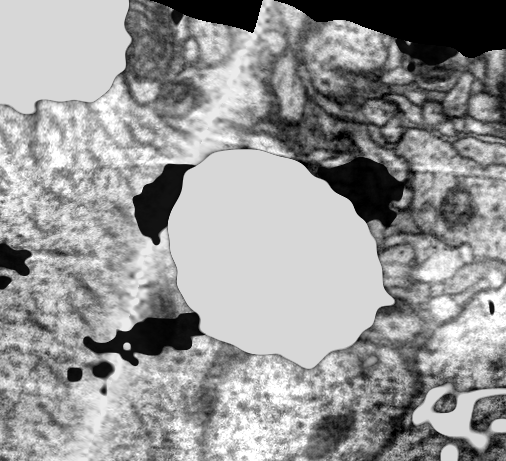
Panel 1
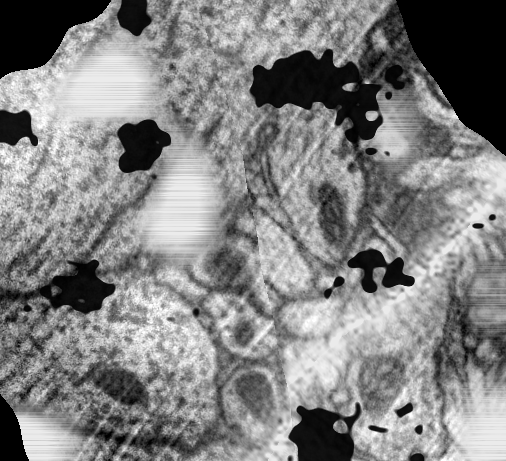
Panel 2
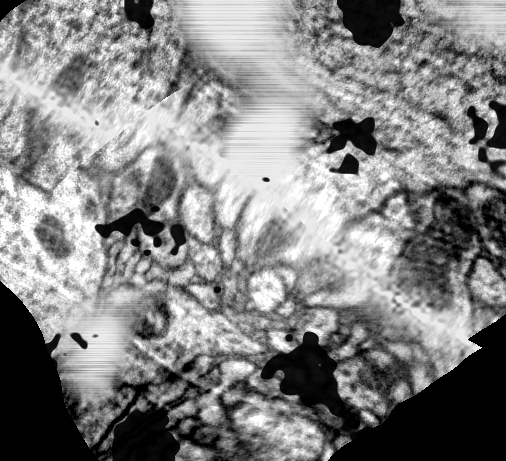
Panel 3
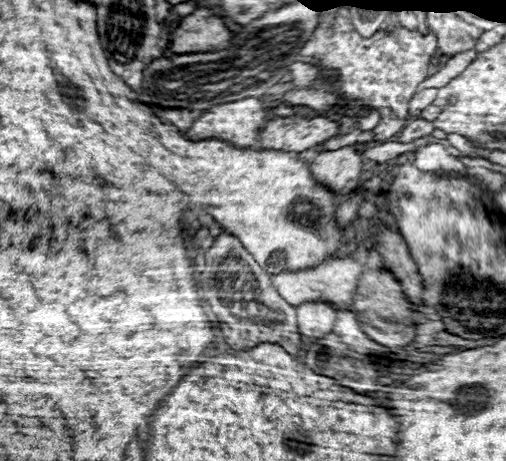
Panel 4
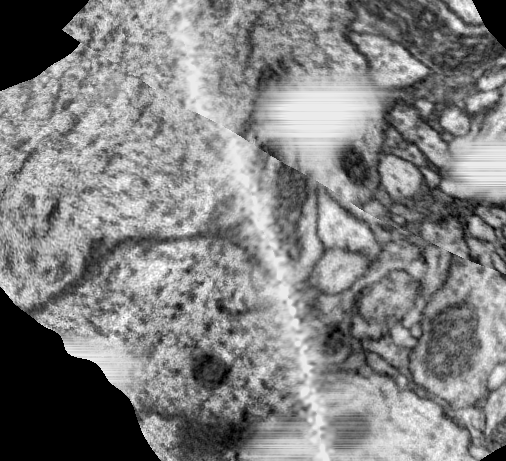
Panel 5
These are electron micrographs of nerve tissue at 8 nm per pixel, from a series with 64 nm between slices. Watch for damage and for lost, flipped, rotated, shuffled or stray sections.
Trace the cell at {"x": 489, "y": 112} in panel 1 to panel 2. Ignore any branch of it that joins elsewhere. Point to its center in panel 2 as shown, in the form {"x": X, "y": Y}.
{"x": 488, "y": 350}

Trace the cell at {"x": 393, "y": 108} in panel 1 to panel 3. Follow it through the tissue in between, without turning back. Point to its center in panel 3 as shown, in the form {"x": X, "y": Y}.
{"x": 317, "y": 325}

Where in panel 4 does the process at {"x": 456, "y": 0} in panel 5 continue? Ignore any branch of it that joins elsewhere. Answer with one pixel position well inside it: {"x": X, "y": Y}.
{"x": 201, "y": 34}

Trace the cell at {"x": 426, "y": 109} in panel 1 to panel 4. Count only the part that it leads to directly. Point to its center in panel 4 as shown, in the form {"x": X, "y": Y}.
{"x": 423, "y": 99}

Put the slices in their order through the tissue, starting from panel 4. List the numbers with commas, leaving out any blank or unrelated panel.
4, 5, 3, 2, 1

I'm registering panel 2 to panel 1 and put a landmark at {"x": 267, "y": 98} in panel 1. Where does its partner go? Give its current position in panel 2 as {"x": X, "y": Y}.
{"x": 398, "y": 157}

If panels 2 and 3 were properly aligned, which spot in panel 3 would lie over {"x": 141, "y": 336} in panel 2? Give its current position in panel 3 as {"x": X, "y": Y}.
{"x": 129, "y": 60}

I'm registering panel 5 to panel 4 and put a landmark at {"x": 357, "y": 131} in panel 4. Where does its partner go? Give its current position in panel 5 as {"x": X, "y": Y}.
{"x": 440, "y": 168}

